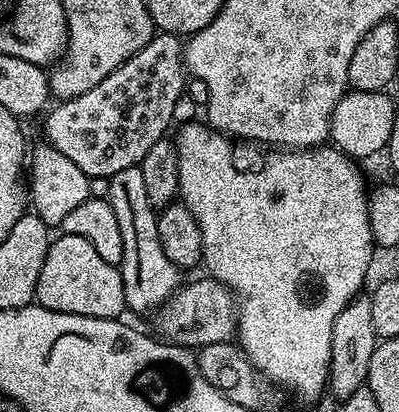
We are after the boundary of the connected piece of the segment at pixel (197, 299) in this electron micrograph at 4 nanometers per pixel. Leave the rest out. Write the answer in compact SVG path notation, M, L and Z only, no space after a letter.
M202 276L196 282L180 285L179 289L154 311L154 333L172 346L198 348L209 344L230 342L237 334L237 303L234 293L216 278Z

